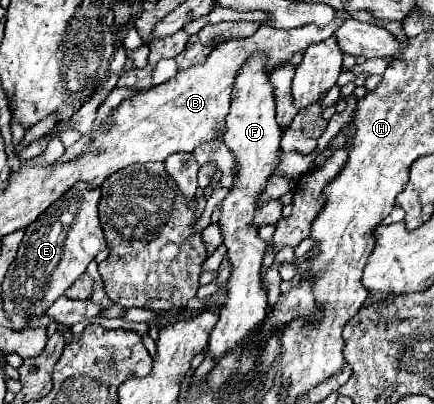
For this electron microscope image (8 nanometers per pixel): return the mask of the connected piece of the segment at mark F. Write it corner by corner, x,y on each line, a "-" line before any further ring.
255,54
247,60
247,64
241,68
241,72
237,74
235,80
235,88
233,88
233,100
231,100
231,112
227,116
227,130
223,134
223,142
227,144
227,148
233,152
237,166
235,166
235,182
229,190
229,194
225,196
225,200
221,202
221,218
219,218
219,226
221,226
221,234
223,234
223,244
227,248
227,260
231,264
231,276
227,280
227,300
223,302
221,310
219,310
219,322
215,324
211,336
209,336
209,348
207,354
213,356
215,360
221,360
225,356
225,352
229,350
237,350
237,344
243,344
245,336
251,336
255,332
255,328
261,324
261,320
267,316
267,294
261,282
261,266
263,266
263,256
265,256
265,248
267,242
259,238
259,226
255,224
255,212
257,212
257,200
263,194
271,174
275,172
277,164
279,164
279,140
281,140
281,128
275,122
275,100
273,100
273,86
269,82
269,76
265,72
265,56

